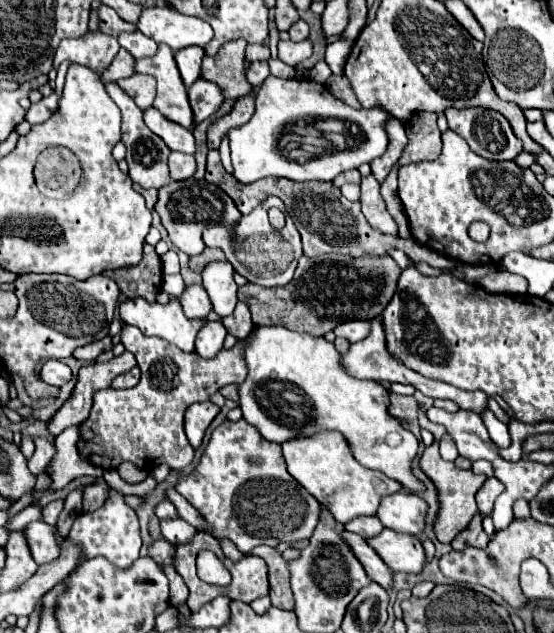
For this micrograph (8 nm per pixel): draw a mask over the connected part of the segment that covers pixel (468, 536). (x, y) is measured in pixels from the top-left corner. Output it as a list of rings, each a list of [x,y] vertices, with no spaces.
[[[477,513],[473,517],[473,521],[467,525],[467,529],[463,529],[455,541],[451,543],[453,549],[465,549],[467,545],[473,545],[473,547],[479,547],[479,549],[485,549],[485,545],[489,543],[489,535],[483,531],[483,525],[481,525],[481,513]]]

